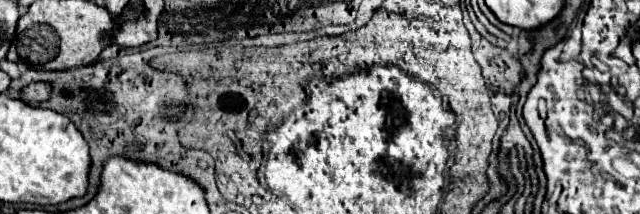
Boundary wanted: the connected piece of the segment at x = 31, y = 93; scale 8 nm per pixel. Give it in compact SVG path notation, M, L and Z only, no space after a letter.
M30 83L22 89L22 101L24 103L40 103L50 97L50 85L48 83Z

